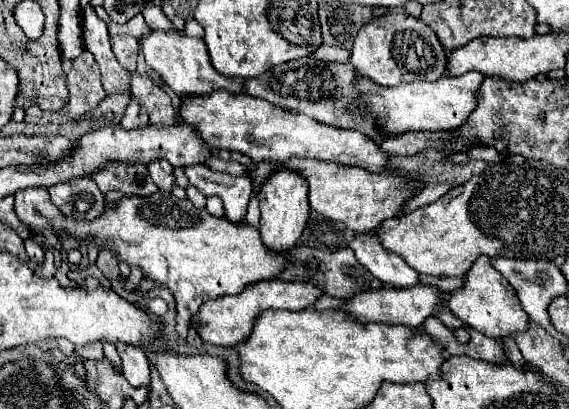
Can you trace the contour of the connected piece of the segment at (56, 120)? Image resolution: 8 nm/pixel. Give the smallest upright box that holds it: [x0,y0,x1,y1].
[25,48,105,124]

